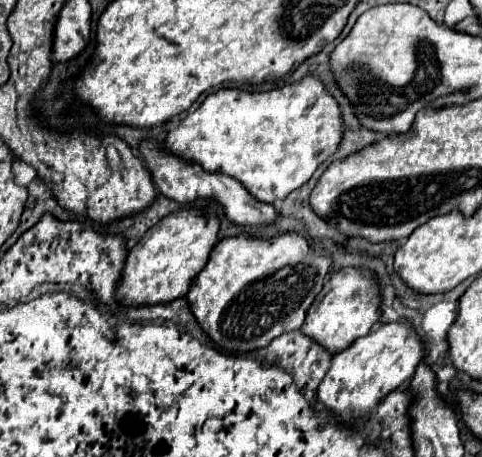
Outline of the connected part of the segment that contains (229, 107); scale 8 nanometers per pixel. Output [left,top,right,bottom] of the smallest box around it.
[165,75,343,203]

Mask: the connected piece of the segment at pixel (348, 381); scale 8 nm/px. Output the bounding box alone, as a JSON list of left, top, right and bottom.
[319,319,425,417]

